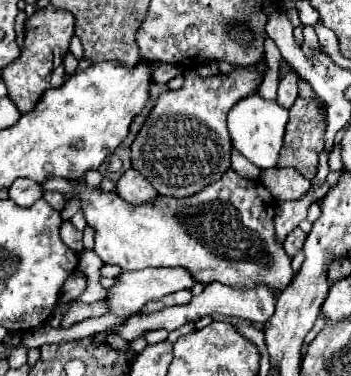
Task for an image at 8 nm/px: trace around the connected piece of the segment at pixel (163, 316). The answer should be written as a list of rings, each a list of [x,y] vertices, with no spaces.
[[[211,284],[211,288],[205,288],[199,296],[193,296],[193,300],[187,306],[175,306],[175,308],[165,308],[165,310],[153,312],[153,314],[131,316],[125,322],[125,326],[119,326],[117,330],[127,342],[131,342],[149,330],[159,330],[159,328],[175,330],[187,322],[197,322],[207,314],[237,316],[237,318],[245,318],[249,322],[267,322],[267,318],[273,316],[273,308],[275,308],[275,298],[265,288],[253,288],[251,292],[235,292],[235,288],[223,288],[223,284]]]

